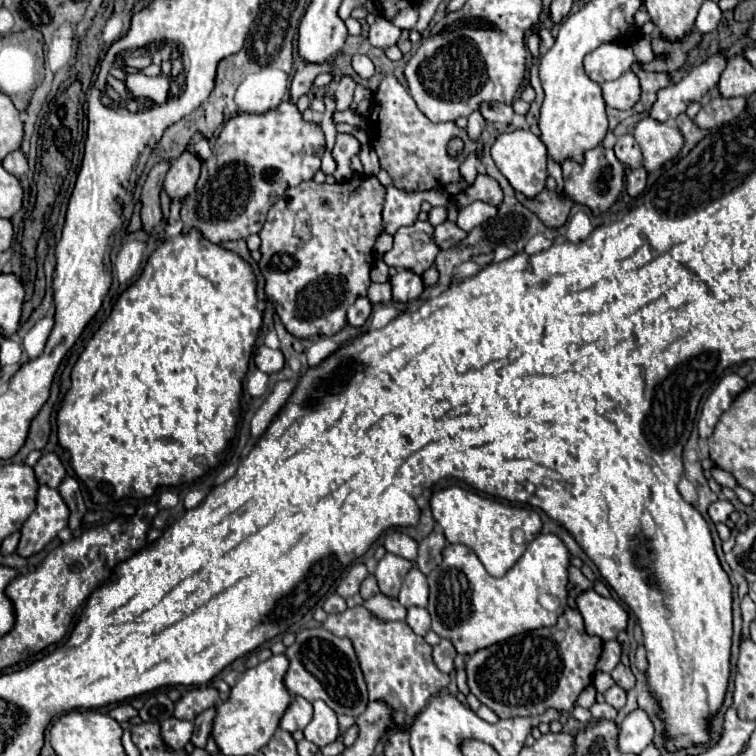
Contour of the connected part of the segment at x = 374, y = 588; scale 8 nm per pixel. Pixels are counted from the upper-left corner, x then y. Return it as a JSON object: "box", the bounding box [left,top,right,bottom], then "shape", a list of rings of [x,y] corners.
{"box":[361,574,379,598],"shape":[[[369,574],[369,576],[363,580],[363,584],[361,584],[361,596],[363,596],[363,598],[369,598],[369,596],[373,596],[373,594],[377,594],[377,592],[379,592],[379,584],[377,584],[375,576]]]}

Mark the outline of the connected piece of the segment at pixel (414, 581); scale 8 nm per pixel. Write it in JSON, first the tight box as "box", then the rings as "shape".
{"box":[399,568,429,608],"shape":[[[411,568],[401,584],[401,592],[399,592],[399,602],[405,608],[411,606],[427,606],[427,594],[429,594],[429,586],[427,586],[427,578],[423,572],[419,572],[419,568]]]}

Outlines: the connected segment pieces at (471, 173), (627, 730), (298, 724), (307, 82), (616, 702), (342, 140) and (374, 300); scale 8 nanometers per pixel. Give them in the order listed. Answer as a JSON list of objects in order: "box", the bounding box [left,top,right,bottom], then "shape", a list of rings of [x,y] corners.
[{"box":[459,153,483,188],"shape":[[[472,153],[463,161],[459,170],[464,180],[467,182],[467,188],[473,184],[477,174],[483,172],[483,167],[481,166],[481,162],[476,158],[476,154]]]},{"box":[619,708,655,754],"shape":[[[637,708],[637,710],[629,712],[621,724],[619,748],[623,752],[639,754],[653,740],[653,734],[655,734],[655,726],[653,726],[649,714],[645,710]]]},{"box":[279,696,313,732],"shape":[[[293,696],[289,708],[285,710],[279,728],[287,730],[287,732],[295,732],[295,730],[303,730],[309,720],[313,716],[313,706],[311,702],[307,702],[303,696]]]},{"box":[289,64,329,102],"shape":[[[303,64],[303,66],[295,72],[295,76],[293,76],[293,80],[291,80],[289,100],[291,100],[291,102],[297,102],[303,94],[307,94],[309,88],[311,88],[311,84],[313,84],[313,80],[315,80],[315,76],[321,74],[321,72],[329,72],[329,64],[323,64],[323,66]]]},{"box":[603,686,625,710],"shape":[[[611,686],[603,696],[605,696],[605,702],[617,710],[623,708],[623,704],[625,704],[625,690],[619,686]]]},{"box":[333,134,361,182],"shape":[[[337,134],[337,142],[333,148],[333,158],[337,162],[337,170],[333,176],[337,182],[345,182],[353,176],[353,172],[349,170],[349,160],[359,152],[359,146],[361,144],[353,134]]]},{"box":[367,282,391,306],"shape":[[[385,282],[385,284],[371,284],[367,298],[369,298],[369,302],[373,306],[389,304],[391,302],[391,286],[389,286],[389,282]]]}]

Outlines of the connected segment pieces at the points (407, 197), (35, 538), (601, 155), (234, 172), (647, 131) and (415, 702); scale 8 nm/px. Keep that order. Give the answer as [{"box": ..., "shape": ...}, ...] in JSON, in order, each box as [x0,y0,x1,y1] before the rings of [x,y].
[{"box":[383,186,445,234],"shape":[[[395,186],[387,188],[387,200],[383,208],[383,222],[385,222],[385,232],[395,234],[397,228],[409,226],[415,222],[419,214],[419,206],[423,200],[431,200],[437,206],[445,204],[445,190],[437,188],[431,192],[403,192]]]},{"box":[15,486,69,558],"shape":[[[41,486],[37,492],[37,508],[21,526],[21,540],[15,554],[29,558],[41,552],[65,526],[69,510],[57,490]]]},{"box":[563,146,625,216],"shape":[[[603,146],[591,148],[585,152],[585,162],[577,164],[573,160],[563,162],[563,178],[565,178],[565,192],[571,196],[571,202],[583,204],[591,210],[593,216],[605,214],[615,200],[619,198],[623,184],[625,184],[625,166],[615,158],[613,150],[607,150]]]},{"box":[181,100,325,244],"shape":[[[287,100],[265,114],[233,116],[213,142],[213,154],[203,162],[203,180],[181,202],[183,234],[197,230],[213,244],[257,234],[263,228],[267,210],[279,196],[287,188],[313,178],[323,152],[325,136],[321,128],[315,122],[305,122],[297,106]]]},{"box":[635,116,683,172],"shape":[[[649,116],[635,126],[635,140],[643,152],[643,166],[647,172],[661,168],[683,148],[683,136],[679,128],[667,122],[655,122]]]},{"box":[323,606,449,726],"shape":[[[355,606],[343,614],[329,614],[323,628],[339,638],[351,640],[369,688],[369,700],[383,700],[393,708],[393,726],[411,724],[427,700],[449,684],[449,674],[443,674],[433,664],[431,646],[407,622],[381,622],[363,606]]]}]

